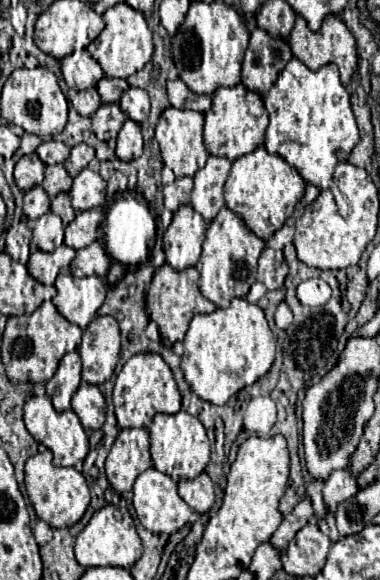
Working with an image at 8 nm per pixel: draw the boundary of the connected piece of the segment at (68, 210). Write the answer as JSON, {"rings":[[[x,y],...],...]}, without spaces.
{"rings":[[[60,192],[54,200],[52,200],[52,208],[50,208],[54,214],[58,214],[62,218],[64,224],[70,224],[76,216],[72,204],[70,204],[70,196],[66,192]]]}

